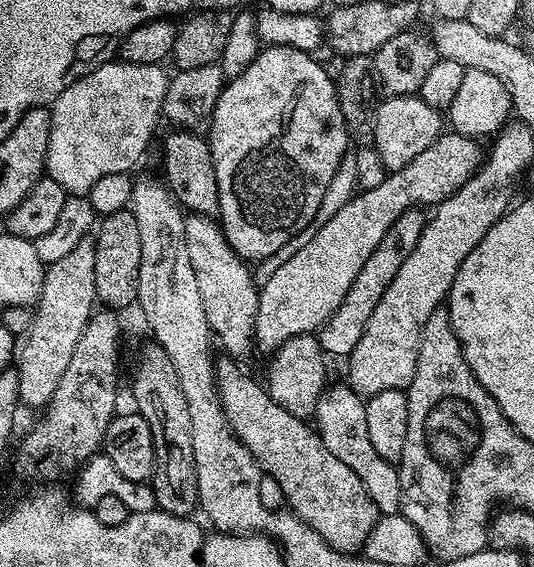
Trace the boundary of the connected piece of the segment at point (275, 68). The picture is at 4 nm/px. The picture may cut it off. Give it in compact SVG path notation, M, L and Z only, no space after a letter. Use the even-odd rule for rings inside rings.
M265 45L261 49L260 55L254 60L254 64L250 64L250 68L246 68L246 72L242 72L242 76L231 79L218 96L218 104L212 113L212 124L206 131L206 145L210 148L214 160L214 172L216 173L214 181L220 205L218 221L224 230L224 236L230 248L239 258L263 260L272 254L280 254L283 251L283 246L291 238L299 239L317 221L316 213L322 204L322 196L326 196L326 192L330 188L330 180L334 180L340 167L340 161L349 153L348 129L342 120L342 108L336 95L336 83L333 75L331 73L328 75L312 58L315 57L306 50Z

